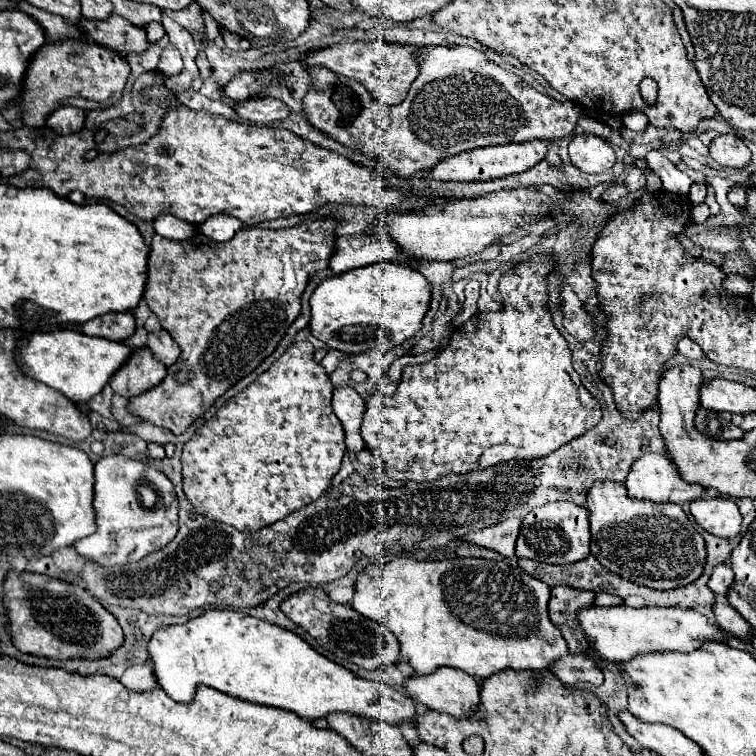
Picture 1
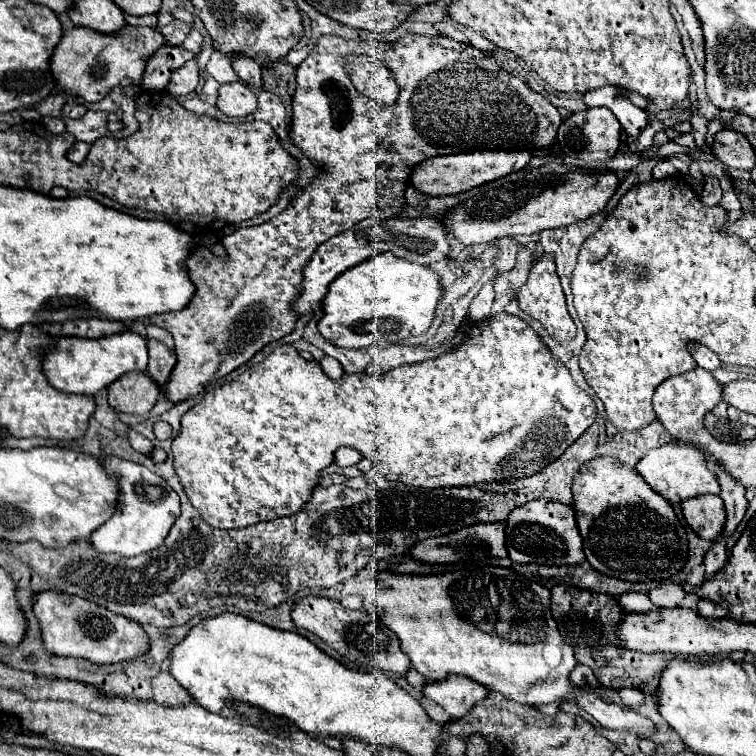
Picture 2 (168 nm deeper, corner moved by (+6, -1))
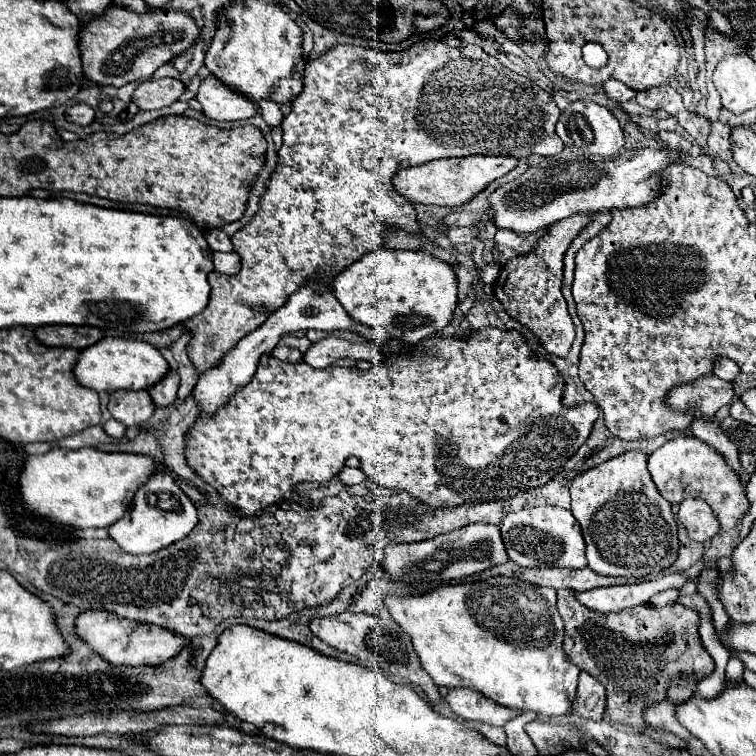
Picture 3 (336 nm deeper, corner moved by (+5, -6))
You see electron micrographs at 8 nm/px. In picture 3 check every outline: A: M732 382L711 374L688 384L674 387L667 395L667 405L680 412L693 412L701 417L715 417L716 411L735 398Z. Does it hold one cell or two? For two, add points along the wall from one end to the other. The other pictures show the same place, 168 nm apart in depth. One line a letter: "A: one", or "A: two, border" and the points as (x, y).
A: one

